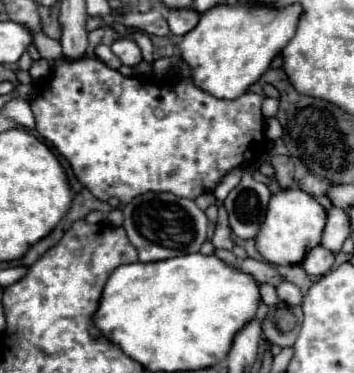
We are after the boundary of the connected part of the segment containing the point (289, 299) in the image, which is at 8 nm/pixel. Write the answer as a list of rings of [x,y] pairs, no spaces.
[[[283,280],[277,286],[277,294],[279,294],[279,300],[285,302],[287,306],[301,306],[301,302],[303,302],[301,290],[293,282],[287,282],[287,280]]]

